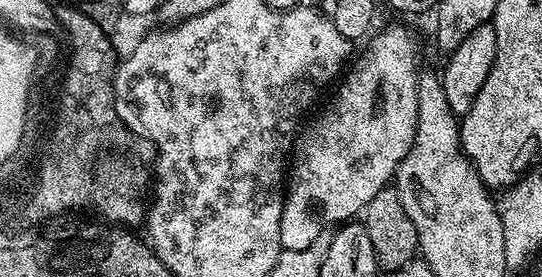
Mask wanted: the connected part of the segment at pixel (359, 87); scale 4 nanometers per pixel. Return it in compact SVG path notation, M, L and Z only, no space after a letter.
M386 27L380 31L369 40L371 43L366 56L358 60L355 58L354 68L352 63L345 72L346 80L344 75L337 84L338 92L330 108L297 132L292 162L288 167L288 190L282 201L280 217L280 245L283 251L308 249L308 245L312 245L322 231L353 220L357 211L358 214L365 212L368 201L372 201L372 197L376 197L376 193L385 189L397 176L399 165L412 149L418 120L418 43L406 27Z

